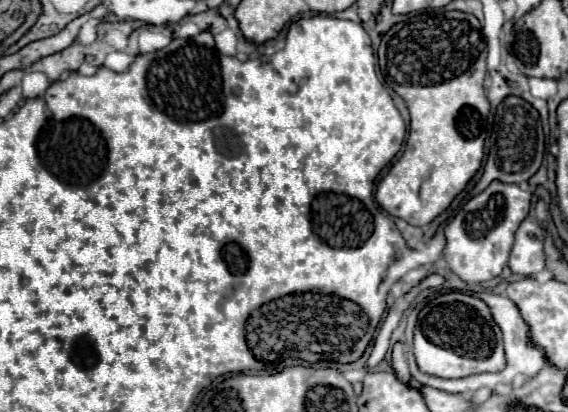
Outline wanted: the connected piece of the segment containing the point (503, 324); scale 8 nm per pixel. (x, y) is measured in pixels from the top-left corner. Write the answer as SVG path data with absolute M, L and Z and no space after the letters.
M480 292L478 294L482 300L486 300L486 304L490 304L492 316L496 320L496 324L502 328L502 336L504 336L504 348L506 348L506 368L502 372L494 372L494 374L476 374L476 376L468 376L468 378L458 378L458 380L446 380L446 378L438 378L438 376L428 376L428 386L444 390L444 392L470 392L470 390L478 390L482 386L494 388L496 384L510 384L514 380L516 374L526 374L526 376L534 376L544 364L546 364L546 352L530 342L530 328L524 322L524 318L520 316L518 306L508 298L508 296L500 296L500 294L492 294L492 292Z

